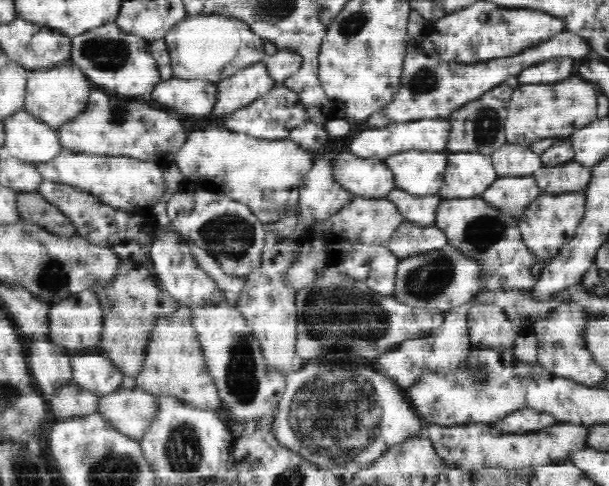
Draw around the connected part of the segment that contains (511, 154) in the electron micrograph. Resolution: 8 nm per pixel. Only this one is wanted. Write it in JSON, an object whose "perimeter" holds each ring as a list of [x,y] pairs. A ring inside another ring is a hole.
{"perimeter":[[[506,142],[490,155],[499,176],[533,175],[543,166],[541,158],[529,147]]]}

